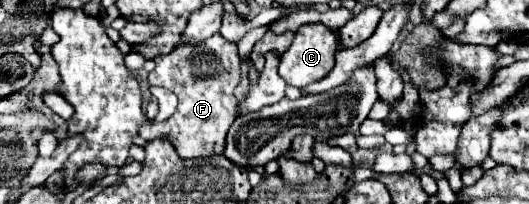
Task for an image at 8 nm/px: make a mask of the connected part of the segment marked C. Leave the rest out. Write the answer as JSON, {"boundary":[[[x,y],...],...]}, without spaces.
{"boundary":[[[304,24],[294,34],[292,46],[280,56],[278,74],[286,80],[286,84],[304,88],[316,80],[322,80],[334,68],[334,54],[338,50],[334,32],[324,24]]]}

